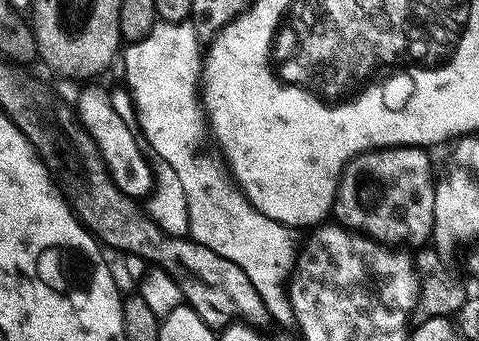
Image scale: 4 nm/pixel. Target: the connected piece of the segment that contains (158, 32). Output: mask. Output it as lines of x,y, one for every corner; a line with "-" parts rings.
190,20
159,21
137,41
132,41
122,50
123,73
127,76
125,88
131,94
135,106
135,117
139,121
139,132
152,145
154,156
165,159
181,179
182,190
188,199
189,237
199,244
209,247
245,271
249,282
259,293
262,308
272,313
283,325
291,325
291,303
287,300
285,282
294,266
297,256
297,241
290,237
288,226
271,221
261,211
251,205
251,201
239,188
228,166
209,154
203,153
203,140
209,137
209,121
205,116
205,105
201,100
201,74
203,57
201,42

